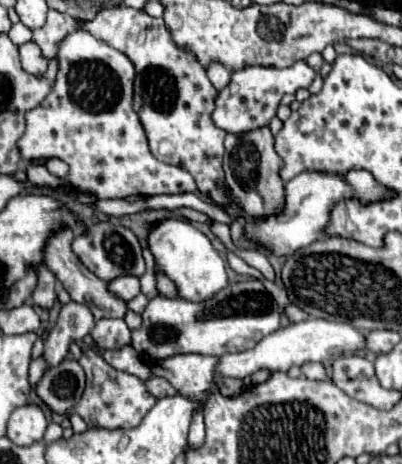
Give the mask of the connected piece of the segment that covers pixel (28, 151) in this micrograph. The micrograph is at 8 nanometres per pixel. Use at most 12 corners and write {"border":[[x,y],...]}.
{"border":[[88,31],[26,113],[22,159],[68,163],[100,199],[194,193],[158,161],[134,65]]}

